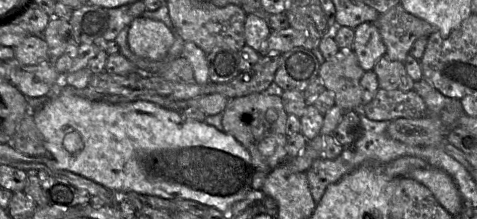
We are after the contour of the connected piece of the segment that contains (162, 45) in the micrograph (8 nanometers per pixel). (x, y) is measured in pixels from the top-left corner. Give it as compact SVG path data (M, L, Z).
M137 17L129 25L129 48L141 58L158 61L166 55L172 44L173 36L161 21Z

